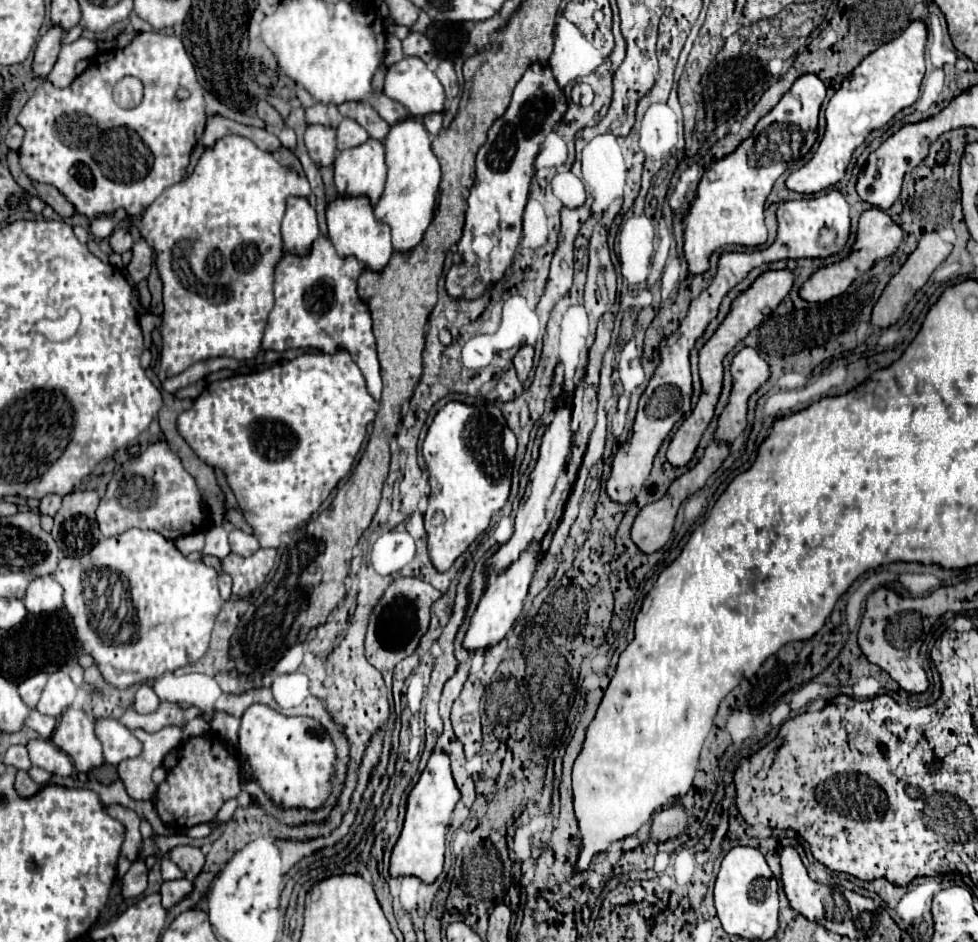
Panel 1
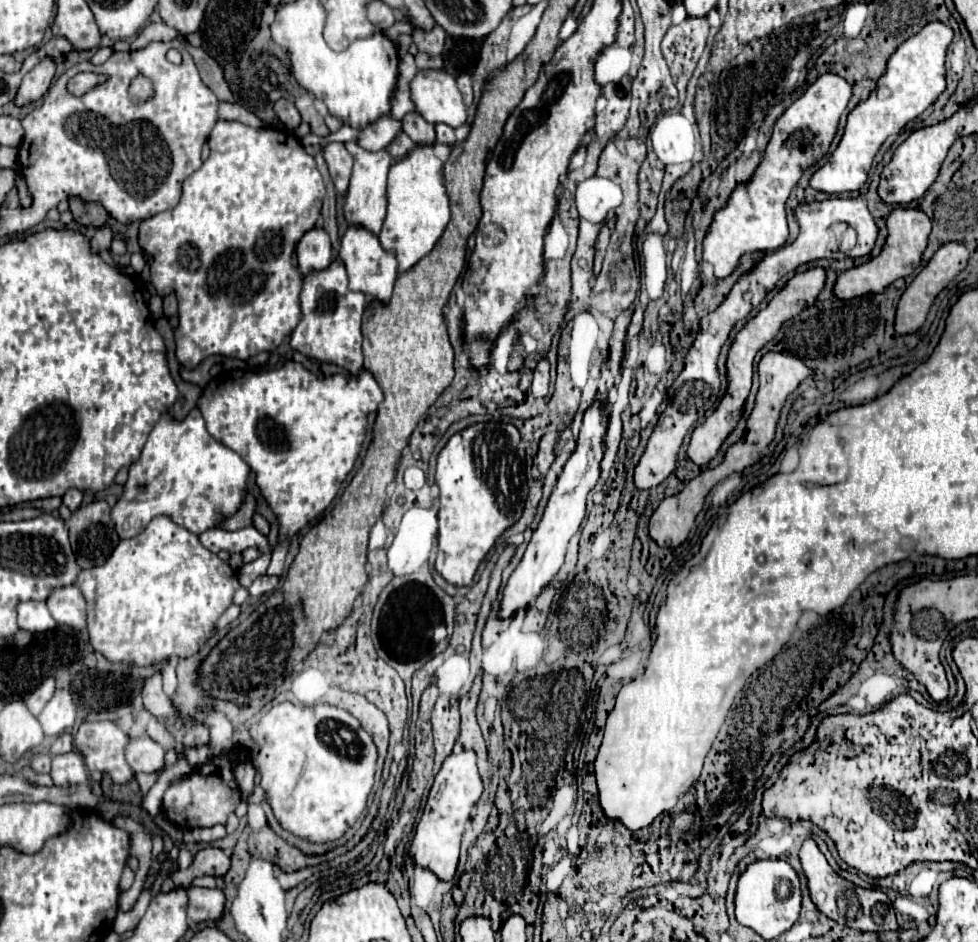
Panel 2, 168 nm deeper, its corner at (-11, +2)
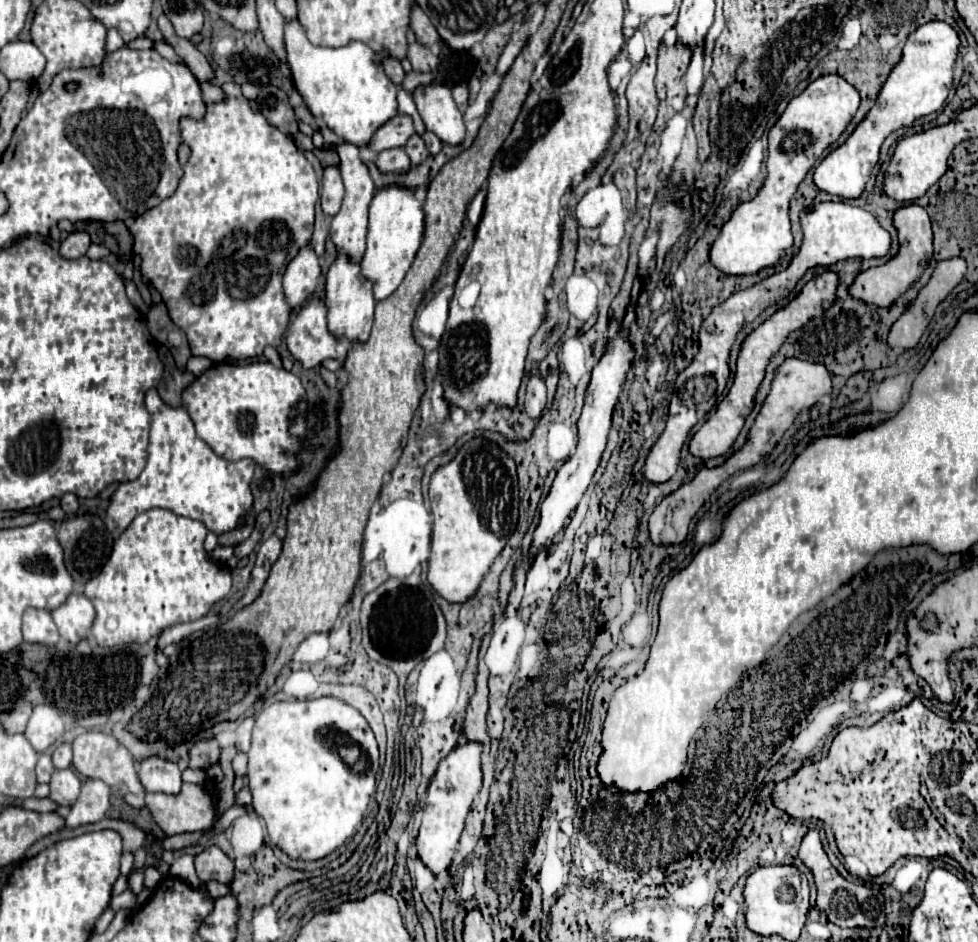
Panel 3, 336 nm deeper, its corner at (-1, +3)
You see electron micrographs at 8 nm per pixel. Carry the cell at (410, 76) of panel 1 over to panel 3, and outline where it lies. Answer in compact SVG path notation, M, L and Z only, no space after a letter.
M420 86L414 92L414 102L426 130L434 132L442 144L458 146L464 142L464 120L456 102L452 100L452 92L446 86Z

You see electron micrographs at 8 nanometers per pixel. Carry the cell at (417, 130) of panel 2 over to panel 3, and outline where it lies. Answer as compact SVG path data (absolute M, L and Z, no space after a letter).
M414 134L414 136L406 142L404 150L406 150L406 154L410 156L412 166L418 166L418 164L422 164L422 162L428 158L428 150L426 150L426 146L424 146L424 142L422 142L422 138L420 138L418 134Z

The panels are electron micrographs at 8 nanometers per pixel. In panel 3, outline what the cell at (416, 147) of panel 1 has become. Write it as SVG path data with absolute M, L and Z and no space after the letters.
M390 186L380 192L370 202L368 212L368 236L366 254L360 262L360 276L372 284L374 300L388 298L404 280L408 266L412 266L414 256L420 248L424 232L424 212L414 190L404 190L400 186Z

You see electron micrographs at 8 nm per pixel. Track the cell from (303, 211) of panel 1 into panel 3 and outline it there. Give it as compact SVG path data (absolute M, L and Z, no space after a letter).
M308 246L298 252L298 256L288 264L284 274L284 296L292 310L298 310L310 294L316 290L316 282L320 276L320 264L314 250Z

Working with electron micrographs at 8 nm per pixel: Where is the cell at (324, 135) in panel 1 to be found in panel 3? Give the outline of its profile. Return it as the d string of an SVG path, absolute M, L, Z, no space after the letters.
M330 166L324 170L324 178L322 178L322 192L320 192L320 200L322 200L322 212L324 216L334 216L340 210L344 198L344 186L342 186L342 176L340 170L336 166Z

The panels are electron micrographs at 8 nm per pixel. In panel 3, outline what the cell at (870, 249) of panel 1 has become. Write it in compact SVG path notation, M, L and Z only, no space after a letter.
M910 204L910 206L898 208L896 214L894 214L894 226L898 228L900 252L890 262L886 262L884 266L860 272L858 278L854 280L854 284L850 286L850 294L854 298L860 298L862 302L874 304L874 306L880 306L880 308L892 306L924 274L924 270L926 270L926 266L928 266L928 262L932 260L932 254L934 254L932 224L930 224L928 212L922 206Z

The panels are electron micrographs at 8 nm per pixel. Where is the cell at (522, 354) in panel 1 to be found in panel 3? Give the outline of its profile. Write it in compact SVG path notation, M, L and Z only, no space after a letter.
M536 376L530 378L528 388L526 388L524 408L532 420L538 420L542 416L542 412L546 410L546 386L544 386L542 378L536 378Z

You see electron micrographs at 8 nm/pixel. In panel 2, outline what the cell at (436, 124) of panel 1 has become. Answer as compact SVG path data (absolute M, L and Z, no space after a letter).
M438 123L436 125L436 141L438 143L448 143L448 145L454 145L456 143L456 137L454 137L454 129L446 123Z

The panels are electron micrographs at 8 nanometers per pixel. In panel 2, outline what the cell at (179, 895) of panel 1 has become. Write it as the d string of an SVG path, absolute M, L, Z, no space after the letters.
M186 887L188 895L188 917L196 923L220 919L224 913L224 893L222 889L206 889L206 887Z

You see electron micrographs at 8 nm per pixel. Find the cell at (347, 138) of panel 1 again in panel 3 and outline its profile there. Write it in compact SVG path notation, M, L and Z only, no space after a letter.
M398 114L396 118L386 122L376 132L376 138L372 138L370 148L374 152L382 152L382 150L388 150L388 148L402 148L412 134L414 134L412 118L406 116L406 114Z

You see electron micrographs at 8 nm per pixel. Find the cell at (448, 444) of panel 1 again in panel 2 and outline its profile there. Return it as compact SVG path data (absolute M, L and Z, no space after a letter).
M474 423L468 425L466 429L454 433L448 443L444 445L444 449L438 453L438 465L436 465L436 485L440 487L440 511L438 511L438 521L440 521L440 531L438 531L438 557L436 557L436 571L452 585L470 585L472 577L480 565L480 561L484 559L484 555L492 549L494 541L498 539L498 535L502 535L512 523L518 521L522 509L524 509L524 501L528 495L528 485L526 485L526 465L524 465L524 449L520 447L520 431L512 425L512 423Z

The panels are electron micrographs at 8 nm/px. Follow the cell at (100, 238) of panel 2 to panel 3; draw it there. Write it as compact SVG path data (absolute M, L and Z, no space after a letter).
M72 232L62 244L60 244L60 256L62 258L68 258L68 260L74 260L74 258L80 258L86 254L90 246L90 238L86 232Z

